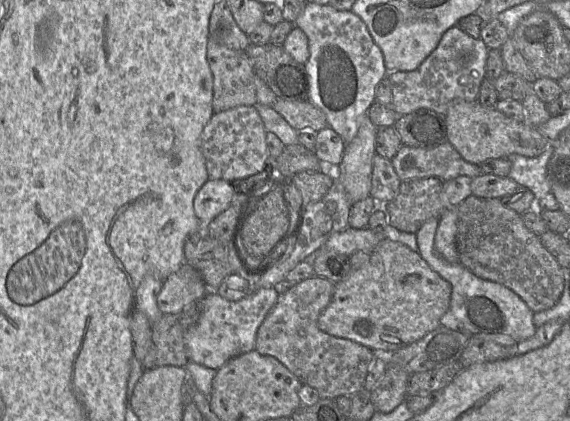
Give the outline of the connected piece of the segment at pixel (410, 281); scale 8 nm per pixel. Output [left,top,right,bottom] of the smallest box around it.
[318,235,452,355]

